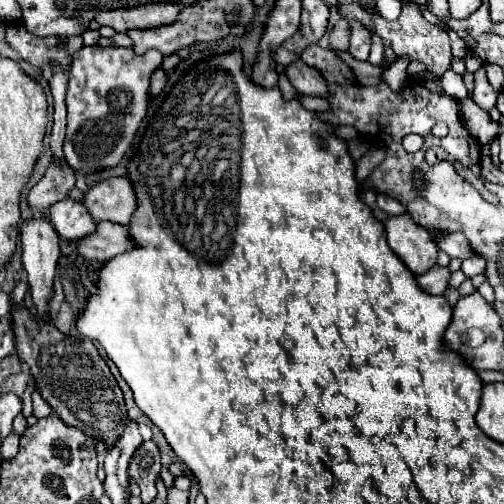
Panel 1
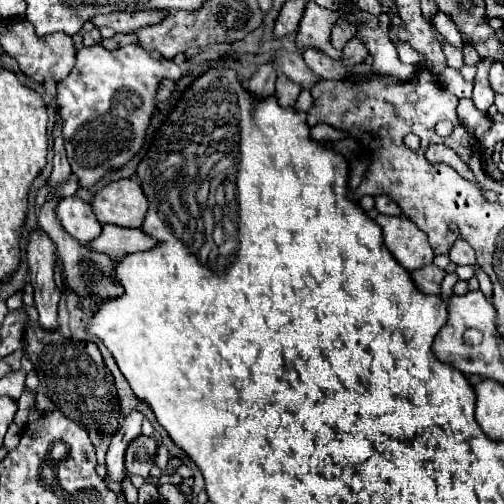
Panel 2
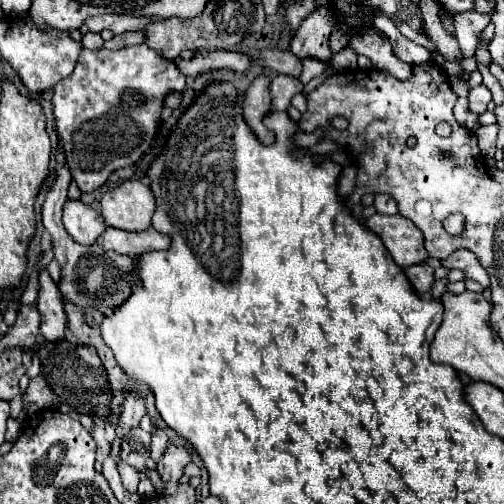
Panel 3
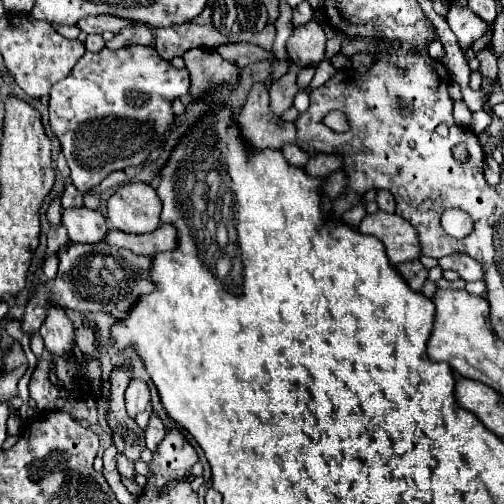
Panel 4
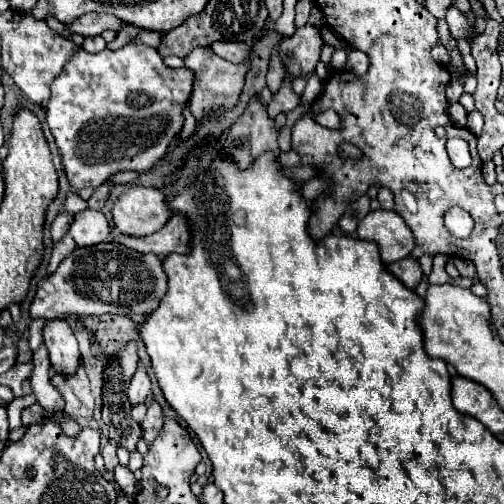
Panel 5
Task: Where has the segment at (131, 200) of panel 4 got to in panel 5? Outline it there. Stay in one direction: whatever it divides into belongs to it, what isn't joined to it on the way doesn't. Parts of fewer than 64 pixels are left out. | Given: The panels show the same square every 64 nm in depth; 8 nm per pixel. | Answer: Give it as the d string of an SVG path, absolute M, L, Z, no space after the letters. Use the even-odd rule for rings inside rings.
M130 186L116 200L112 216L120 234L138 238L158 232L172 218L172 210L164 200L162 190Z

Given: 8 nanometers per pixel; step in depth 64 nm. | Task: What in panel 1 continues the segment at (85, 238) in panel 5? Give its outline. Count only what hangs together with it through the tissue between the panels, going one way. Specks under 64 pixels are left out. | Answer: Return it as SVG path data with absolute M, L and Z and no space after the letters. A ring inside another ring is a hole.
M64 198L50 206L50 220L56 232L66 240L82 240L96 232L96 222L82 202Z

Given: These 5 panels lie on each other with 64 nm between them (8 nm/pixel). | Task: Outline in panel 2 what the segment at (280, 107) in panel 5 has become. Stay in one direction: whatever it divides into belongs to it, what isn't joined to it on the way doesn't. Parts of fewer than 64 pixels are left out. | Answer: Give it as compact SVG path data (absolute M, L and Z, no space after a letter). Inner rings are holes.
M278 74L278 80L276 80L276 92L274 96L278 98L278 104L282 108L288 108L288 106L294 106L296 104L296 98L300 94L300 86L294 84L292 80L288 80L284 74Z

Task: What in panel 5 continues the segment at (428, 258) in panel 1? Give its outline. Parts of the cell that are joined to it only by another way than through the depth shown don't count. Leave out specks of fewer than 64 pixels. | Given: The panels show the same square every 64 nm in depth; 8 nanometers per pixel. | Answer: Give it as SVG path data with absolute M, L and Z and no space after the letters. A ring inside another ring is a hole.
M374 210L360 220L356 230L360 240L378 244L382 262L396 262L404 256L410 256L414 248L414 238L410 228L404 224L402 216L392 210Z

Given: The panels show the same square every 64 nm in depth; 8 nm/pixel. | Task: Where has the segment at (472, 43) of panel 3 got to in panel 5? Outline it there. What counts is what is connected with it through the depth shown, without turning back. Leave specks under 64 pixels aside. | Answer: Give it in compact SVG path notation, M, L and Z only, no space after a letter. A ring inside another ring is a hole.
M450 6L446 12L446 22L450 26L450 32L454 38L468 38L468 34L474 34L474 28L468 26L466 14L462 14L456 6Z

